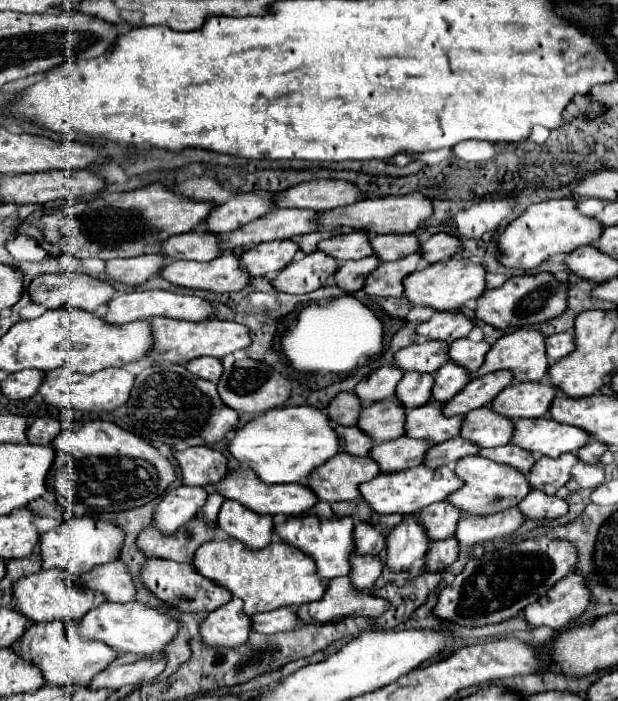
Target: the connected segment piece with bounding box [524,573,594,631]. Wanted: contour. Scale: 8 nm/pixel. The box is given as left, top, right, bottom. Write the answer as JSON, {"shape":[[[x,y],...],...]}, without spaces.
{"shape":[[[570,573],[558,581],[556,587],[548,591],[548,595],[528,605],[524,609],[524,617],[534,627],[548,625],[560,631],[568,623],[576,621],[592,601],[594,597],[586,585],[586,579],[582,579],[578,573]]]}

